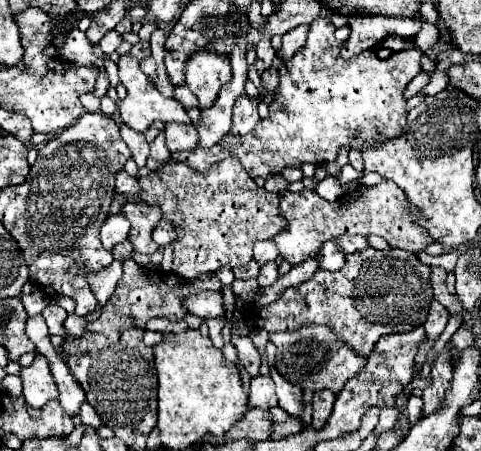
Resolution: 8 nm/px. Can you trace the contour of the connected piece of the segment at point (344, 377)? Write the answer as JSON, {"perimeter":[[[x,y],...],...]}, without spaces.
{"perimeter":[[[302,326],[302,330],[292,332],[272,332],[268,338],[278,348],[274,366],[288,382],[302,386],[302,390],[330,390],[340,394],[344,384],[366,364],[366,358],[350,350],[350,346],[346,346],[346,342],[342,342],[328,326]]]}

